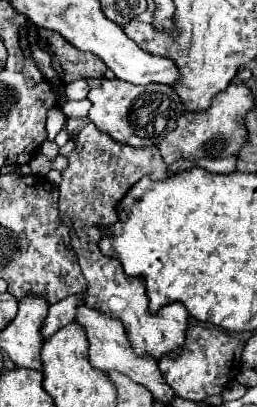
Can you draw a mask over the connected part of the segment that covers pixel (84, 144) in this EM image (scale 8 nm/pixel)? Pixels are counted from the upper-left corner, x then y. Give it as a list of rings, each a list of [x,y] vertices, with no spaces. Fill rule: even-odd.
[[[87,119],[81,133],[75,137],[75,149],[69,153],[69,167],[61,173],[63,181],[59,185],[59,219],[71,229],[71,247],[79,257],[79,265],[87,279],[87,299],[85,305],[109,317],[121,319],[133,349],[149,353],[155,359],[169,355],[183,345],[183,335],[187,329],[189,313],[185,305],[165,305],[155,315],[149,313],[149,299],[145,293],[145,283],[140,278],[129,277],[121,262],[113,257],[105,257],[99,249],[99,241],[111,225],[119,221],[117,205],[129,193],[129,189],[145,175],[151,179],[167,179],[169,169],[161,159],[157,147],[131,147],[121,145],[109,133],[95,129]],[[109,301],[121,301],[119,309],[111,309]]]

